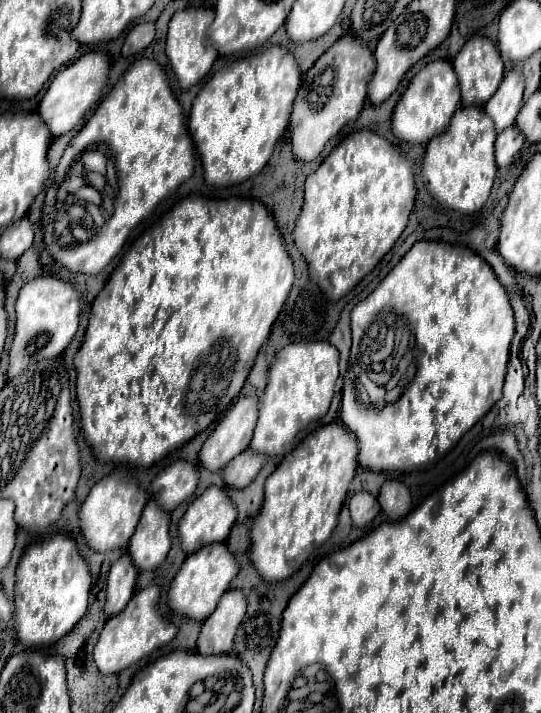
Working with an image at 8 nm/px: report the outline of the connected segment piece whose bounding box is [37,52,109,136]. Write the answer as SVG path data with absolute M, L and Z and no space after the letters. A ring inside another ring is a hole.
M87 52L79 60L57 72L45 96L41 98L37 110L37 114L43 118L53 136L71 132L83 120L85 112L91 110L101 100L101 90L107 82L107 74L109 74L109 58L103 52Z

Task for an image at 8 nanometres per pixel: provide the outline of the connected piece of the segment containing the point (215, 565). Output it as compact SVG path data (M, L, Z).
M211 544L195 554L187 556L179 572L175 574L169 592L167 592L167 604L173 612L177 612L183 618L189 620L205 620L217 606L219 598L225 594L229 582L237 576L239 566L235 556L225 548L225 544Z

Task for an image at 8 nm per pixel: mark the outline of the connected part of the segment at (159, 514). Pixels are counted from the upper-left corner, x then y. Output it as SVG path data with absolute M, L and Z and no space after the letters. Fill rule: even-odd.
M149 500L135 528L135 534L131 536L127 552L131 554L137 570L155 570L167 558L169 548L169 516L155 500Z

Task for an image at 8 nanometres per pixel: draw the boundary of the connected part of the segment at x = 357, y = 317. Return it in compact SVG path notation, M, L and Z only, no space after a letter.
M421 240L413 244L413 248L399 260L399 264L383 278L383 282L351 312L351 330L353 330L353 346L349 356L349 368L343 378L343 400L341 400L341 422L355 434L359 442L359 464L367 470L377 472L413 472L421 466L427 466L447 454L461 436L471 430L501 398L501 388L505 382L507 362L509 362L509 344L515 334L513 324L513 308L503 284L497 280L493 268L471 248L453 246L445 242L429 242Z

